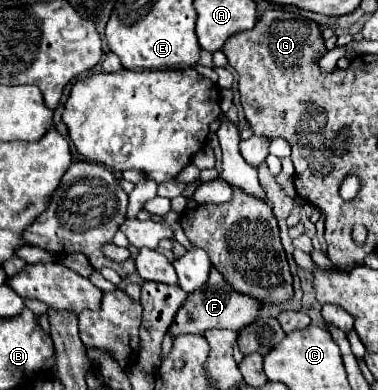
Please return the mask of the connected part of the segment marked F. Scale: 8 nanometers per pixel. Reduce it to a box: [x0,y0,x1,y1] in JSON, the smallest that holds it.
[170,268,260,338]

